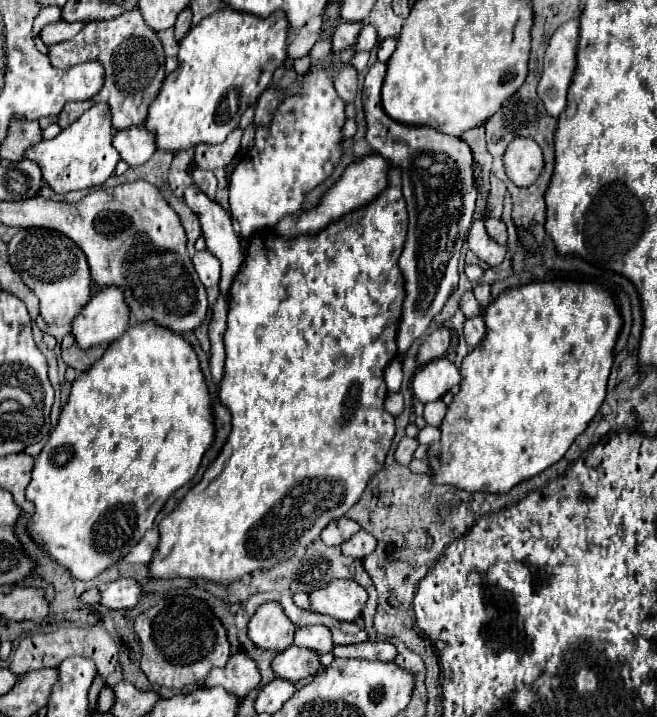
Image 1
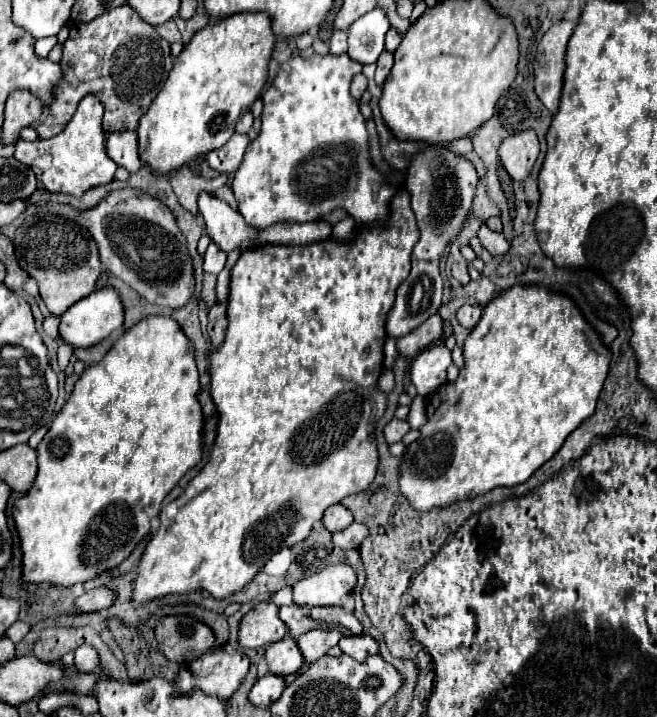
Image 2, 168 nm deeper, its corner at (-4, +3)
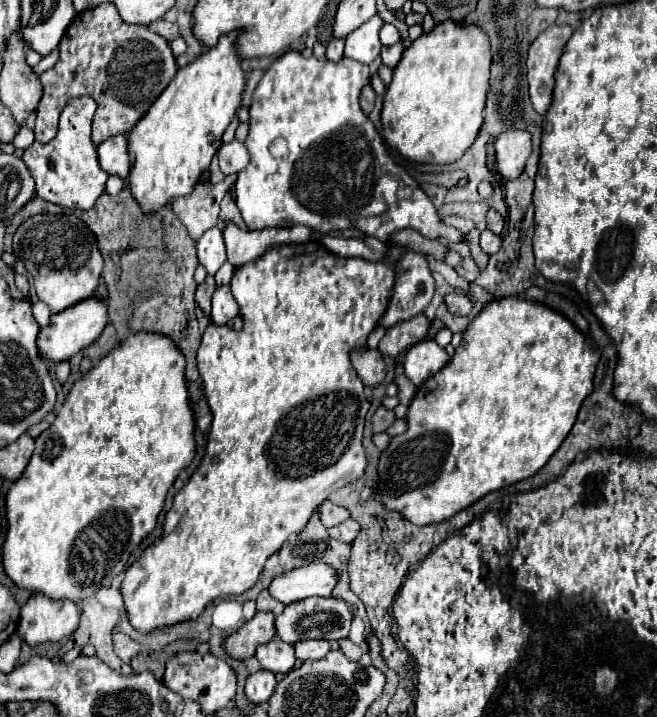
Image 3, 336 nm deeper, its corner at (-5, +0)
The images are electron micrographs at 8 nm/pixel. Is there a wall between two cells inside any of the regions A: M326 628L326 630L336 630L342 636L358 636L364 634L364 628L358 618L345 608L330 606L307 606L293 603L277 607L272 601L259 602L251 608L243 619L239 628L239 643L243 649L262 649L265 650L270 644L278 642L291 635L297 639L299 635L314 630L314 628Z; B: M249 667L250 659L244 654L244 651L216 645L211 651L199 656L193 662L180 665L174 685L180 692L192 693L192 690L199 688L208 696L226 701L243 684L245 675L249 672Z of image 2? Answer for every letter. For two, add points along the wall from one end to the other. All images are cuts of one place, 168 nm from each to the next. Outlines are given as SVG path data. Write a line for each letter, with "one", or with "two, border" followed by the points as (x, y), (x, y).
A: two, border (279, 607), (278, 615), (285, 624), (288, 634)
B: one

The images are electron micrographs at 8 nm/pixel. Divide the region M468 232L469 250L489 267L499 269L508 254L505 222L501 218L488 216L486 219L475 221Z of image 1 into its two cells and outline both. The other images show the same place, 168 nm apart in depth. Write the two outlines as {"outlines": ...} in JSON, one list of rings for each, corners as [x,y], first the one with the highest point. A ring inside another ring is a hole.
{"outlines":[[[[486,217],[486,219],[482,219],[485,224],[485,230],[489,234],[491,239],[494,239],[496,243],[500,243],[500,245],[506,246],[507,244],[507,226],[505,226],[505,222],[501,220],[501,218],[493,218],[493,217]]],[[[482,220],[475,221],[468,232],[467,243],[469,250],[475,253],[489,267],[499,269],[500,264],[508,254],[507,247],[496,243],[494,239],[489,237]]]]}

